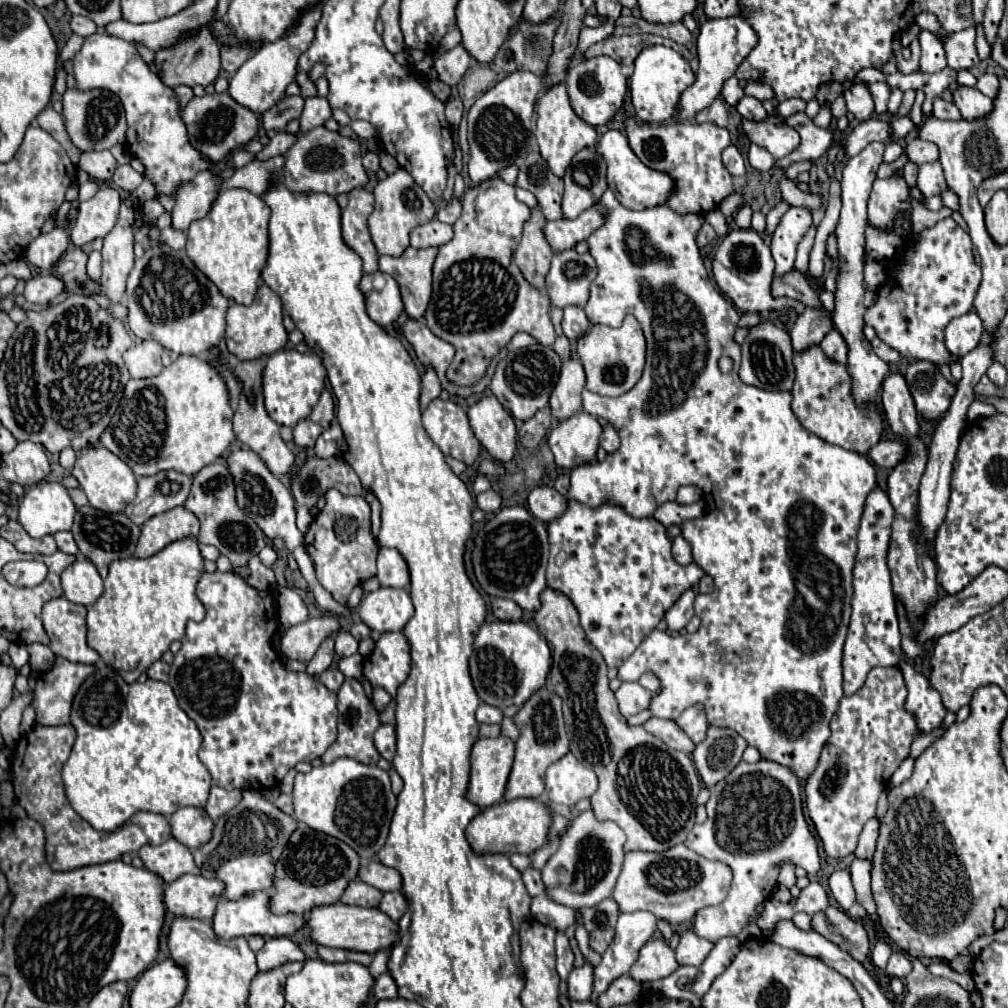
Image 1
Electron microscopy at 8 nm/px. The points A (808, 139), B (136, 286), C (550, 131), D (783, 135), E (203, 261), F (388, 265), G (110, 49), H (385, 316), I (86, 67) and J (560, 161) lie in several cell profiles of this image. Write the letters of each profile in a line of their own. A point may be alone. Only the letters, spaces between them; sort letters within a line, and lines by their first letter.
A
B
C J
D
E
F
G I
H

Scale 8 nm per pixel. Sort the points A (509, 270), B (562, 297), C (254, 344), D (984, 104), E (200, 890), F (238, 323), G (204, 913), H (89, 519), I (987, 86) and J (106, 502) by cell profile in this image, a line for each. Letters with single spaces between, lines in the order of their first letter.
A
B
C F
D
E G
H
I
J

